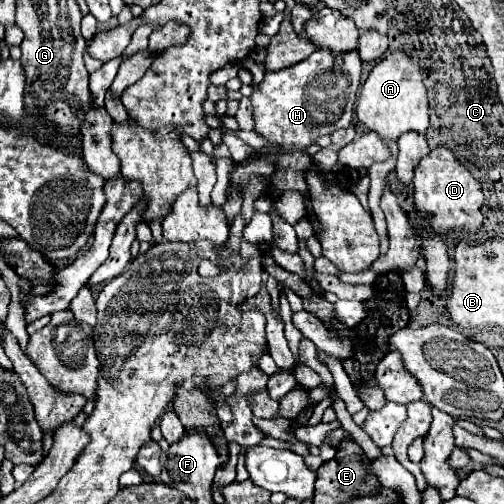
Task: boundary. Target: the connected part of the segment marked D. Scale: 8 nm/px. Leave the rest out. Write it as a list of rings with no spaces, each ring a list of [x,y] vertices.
[[[446,147],[430,151],[430,155],[418,163],[414,171],[414,205],[436,235],[446,235],[454,229],[462,229],[464,233],[478,233],[482,229],[480,185]]]

